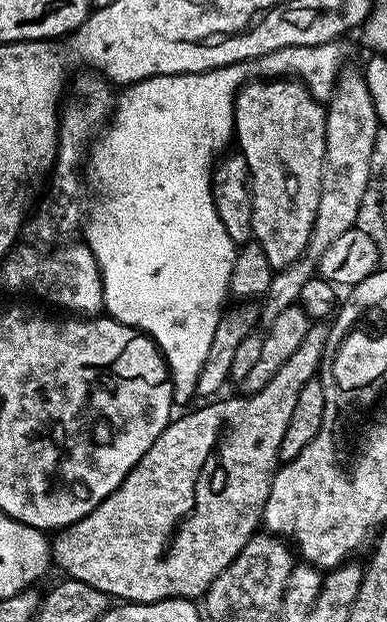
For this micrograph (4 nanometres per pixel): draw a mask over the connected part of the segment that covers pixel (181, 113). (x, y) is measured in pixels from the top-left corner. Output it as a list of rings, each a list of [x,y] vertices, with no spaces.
[[[328,41],[322,45],[300,45],[299,47],[283,47],[279,51],[271,51],[267,55],[262,57],[256,57],[254,61],[236,61],[234,65],[228,65],[227,67],[219,67],[218,69],[212,69],[211,71],[203,71],[202,73],[180,73],[179,75],[163,75],[162,77],[148,77],[146,81],[139,81],[136,85],[130,85],[124,90],[125,93],[116,98],[115,108],[111,120],[104,126],[103,132],[94,140],[88,154],[87,154],[87,181],[93,189],[97,192],[97,198],[92,198],[91,204],[87,209],[87,220],[83,225],[83,237],[84,244],[89,246],[89,250],[95,255],[95,259],[99,263],[99,271],[101,272],[101,282],[103,283],[103,295],[105,296],[105,307],[104,312],[108,316],[112,317],[114,321],[129,325],[132,329],[139,329],[143,333],[149,334],[153,338],[156,348],[159,350],[162,357],[165,358],[165,363],[169,367],[169,375],[173,379],[173,400],[174,402],[181,403],[190,396],[191,398],[197,392],[197,380],[199,379],[199,371],[203,371],[203,363],[207,363],[207,351],[211,351],[211,339],[215,339],[215,327],[219,327],[221,318],[223,316],[223,308],[221,304],[224,303],[225,297],[230,296],[229,291],[229,280],[231,279],[231,267],[235,263],[237,258],[238,246],[233,244],[231,235],[227,235],[227,227],[223,227],[223,219],[219,219],[219,211],[215,211],[215,203],[213,202],[213,166],[217,164],[219,155],[224,154],[226,150],[230,148],[231,142],[235,137],[235,122],[233,120],[233,104],[237,101],[237,92],[241,90],[242,85],[246,84],[250,79],[281,79],[288,75],[293,79],[300,79],[307,86],[313,98],[316,101],[325,103],[328,102],[329,98],[333,96],[333,91],[337,87],[337,78],[343,68],[343,62],[341,62],[341,49],[340,44],[337,41]]]

